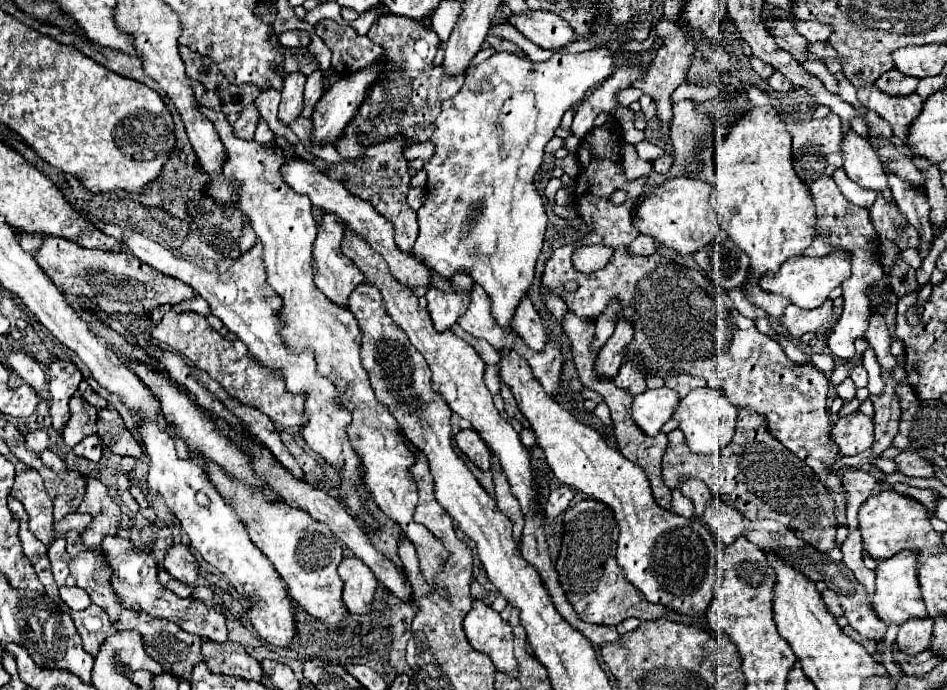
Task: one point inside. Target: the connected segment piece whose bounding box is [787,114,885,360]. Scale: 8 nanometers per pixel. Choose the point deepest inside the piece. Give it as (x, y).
(816, 144)

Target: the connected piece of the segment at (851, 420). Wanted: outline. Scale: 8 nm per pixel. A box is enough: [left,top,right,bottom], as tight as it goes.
[831,412,873,456]

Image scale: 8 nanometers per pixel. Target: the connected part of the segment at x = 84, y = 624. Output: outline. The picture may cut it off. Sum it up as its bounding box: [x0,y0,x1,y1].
[69,604,115,658]

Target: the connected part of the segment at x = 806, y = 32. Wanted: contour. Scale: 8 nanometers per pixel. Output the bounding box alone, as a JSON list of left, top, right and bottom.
[793,20,831,42]

